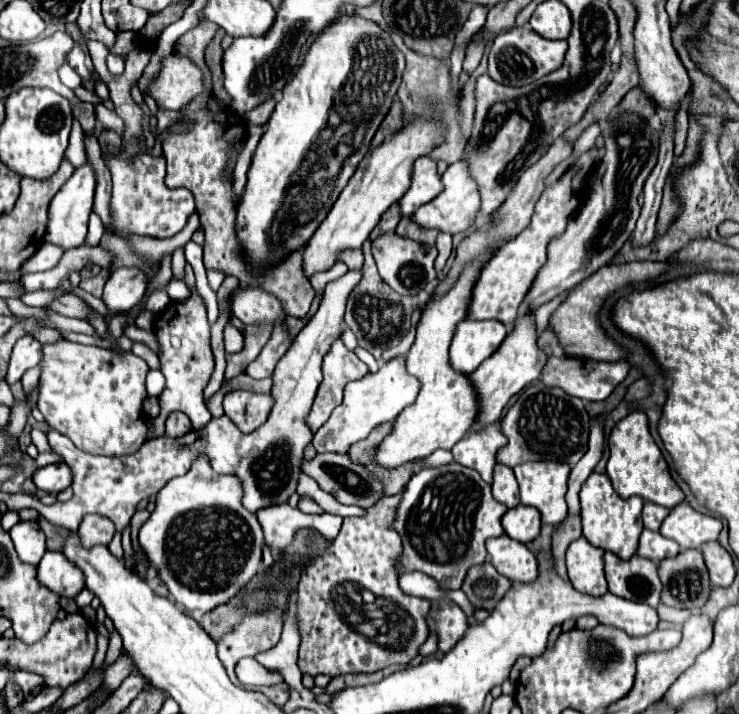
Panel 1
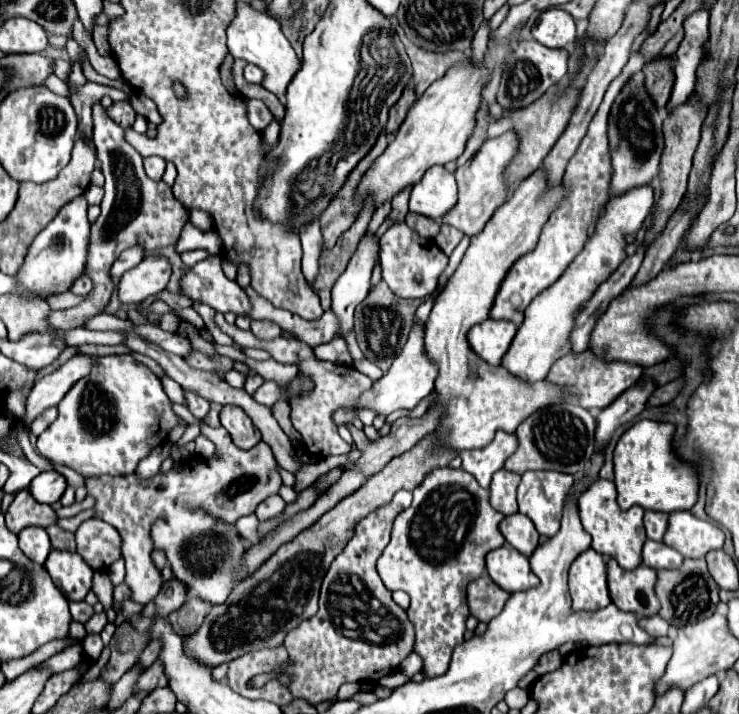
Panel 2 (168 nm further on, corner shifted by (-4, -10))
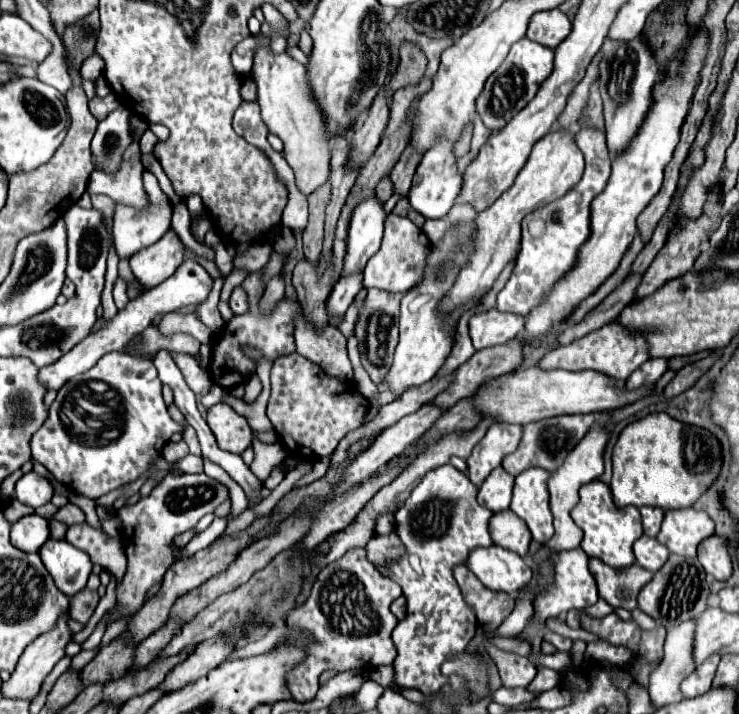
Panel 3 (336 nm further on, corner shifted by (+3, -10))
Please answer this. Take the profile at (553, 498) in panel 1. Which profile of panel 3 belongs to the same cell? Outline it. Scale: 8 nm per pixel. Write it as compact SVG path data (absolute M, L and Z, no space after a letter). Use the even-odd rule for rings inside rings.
M529 468L515 476L511 510L525 520L533 540L545 544L553 536L553 516L549 510L547 480L551 472L543 468Z

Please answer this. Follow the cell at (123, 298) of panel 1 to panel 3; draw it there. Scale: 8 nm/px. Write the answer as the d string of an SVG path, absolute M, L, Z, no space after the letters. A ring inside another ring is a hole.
M169 230L157 244L143 248L129 260L133 276L145 286L153 288L167 280L183 262L183 244L179 236Z

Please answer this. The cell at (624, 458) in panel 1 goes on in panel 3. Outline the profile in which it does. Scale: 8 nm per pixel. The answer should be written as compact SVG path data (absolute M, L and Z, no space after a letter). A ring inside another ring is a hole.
M649 414L631 422L613 446L611 492L615 506L687 508L711 486L721 468L721 446L707 432L673 420L669 414Z

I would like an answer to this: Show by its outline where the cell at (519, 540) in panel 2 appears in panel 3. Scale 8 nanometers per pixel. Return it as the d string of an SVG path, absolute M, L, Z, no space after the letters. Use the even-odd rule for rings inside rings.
M507 510L493 514L489 520L489 532L497 546L517 552L519 556L527 554L531 544L531 532L515 512Z

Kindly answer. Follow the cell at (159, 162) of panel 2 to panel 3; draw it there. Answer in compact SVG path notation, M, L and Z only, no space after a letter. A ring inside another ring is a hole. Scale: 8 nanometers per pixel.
M149 170L143 172L143 184L145 184L145 190L149 194L151 206L143 212L135 210L131 206L121 206L121 208L117 208L117 216L113 218L113 242L115 242L115 250L117 250L119 260L131 258L139 250L155 244L171 228L171 206L167 202L169 198L163 194L163 190L159 188L157 178Z

